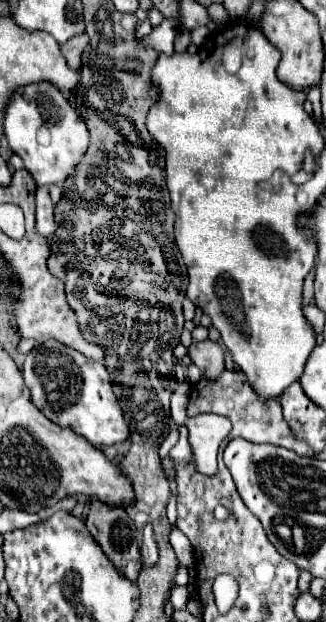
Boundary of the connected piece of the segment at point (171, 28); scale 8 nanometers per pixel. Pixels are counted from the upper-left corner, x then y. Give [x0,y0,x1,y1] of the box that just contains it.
[139,19,179,55]

